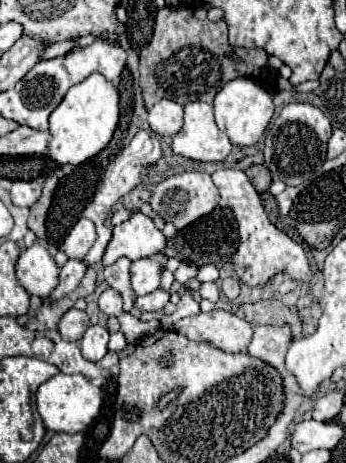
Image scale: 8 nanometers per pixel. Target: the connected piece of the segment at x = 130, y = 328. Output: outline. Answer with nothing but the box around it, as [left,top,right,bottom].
[118,313,160,345]

